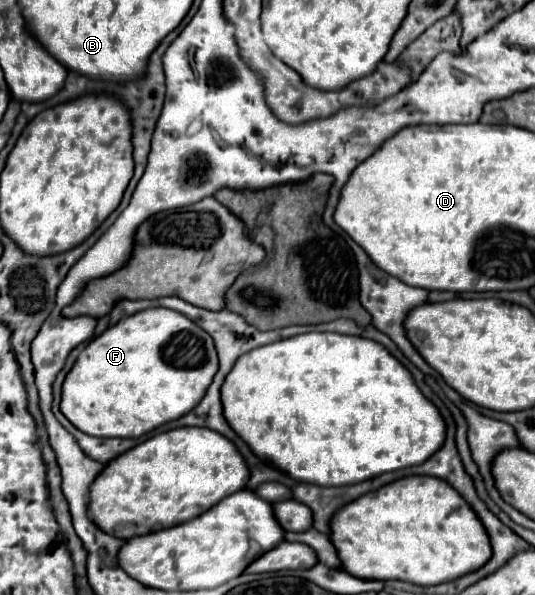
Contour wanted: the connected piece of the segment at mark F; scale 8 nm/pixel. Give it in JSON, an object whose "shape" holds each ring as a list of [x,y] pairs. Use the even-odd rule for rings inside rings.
{"shape":[[[150,307],[120,319],[104,333],[94,337],[78,355],[74,367],[62,383],[60,411],[80,431],[98,437],[140,437],[168,421],[190,413],[204,397],[214,373],[218,353],[212,337],[178,311]]]}

